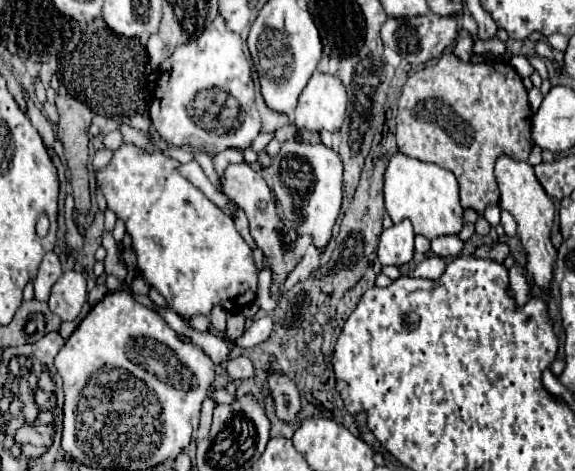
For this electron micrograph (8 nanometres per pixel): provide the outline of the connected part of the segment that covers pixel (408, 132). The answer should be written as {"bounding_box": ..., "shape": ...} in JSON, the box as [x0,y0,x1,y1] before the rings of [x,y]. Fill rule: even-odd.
{"bounding_box":[397,51,533,235],"shape":[[[445,51],[435,63],[425,65],[421,71],[413,73],[403,85],[399,97],[397,113],[397,147],[403,155],[419,161],[435,163],[449,169],[461,187],[463,209],[475,209],[480,218],[475,224],[475,232],[487,235],[491,225],[484,219],[487,205],[499,203],[499,187],[493,175],[497,157],[511,157],[515,161],[527,161],[533,147],[531,141],[531,109],[527,103],[527,91],[521,83],[519,73],[509,63],[467,63],[461,61],[453,51]]]}

